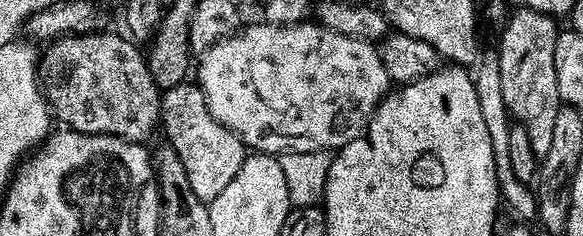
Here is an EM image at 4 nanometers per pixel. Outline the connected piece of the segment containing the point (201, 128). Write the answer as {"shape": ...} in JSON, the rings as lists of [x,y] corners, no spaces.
{"shape":[[[191,81],[168,87],[162,92],[160,122],[167,137],[166,142],[176,149],[185,166],[193,193],[209,205],[237,175],[246,159],[247,148],[227,126],[221,125],[209,113],[202,89]]]}

